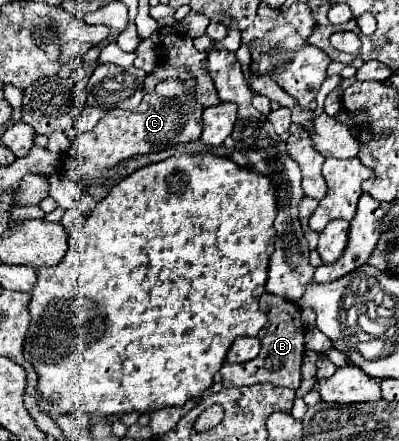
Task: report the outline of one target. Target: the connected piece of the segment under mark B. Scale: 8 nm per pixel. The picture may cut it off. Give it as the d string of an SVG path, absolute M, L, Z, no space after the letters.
M264 293L260 297L260 309L268 315L266 329L260 331L262 349L256 359L248 363L224 363L220 369L222 385L226 388L252 386L256 383L274 383L280 387L298 389L300 387L300 365L304 357L304 327L300 319L300 311L296 305L272 295Z

